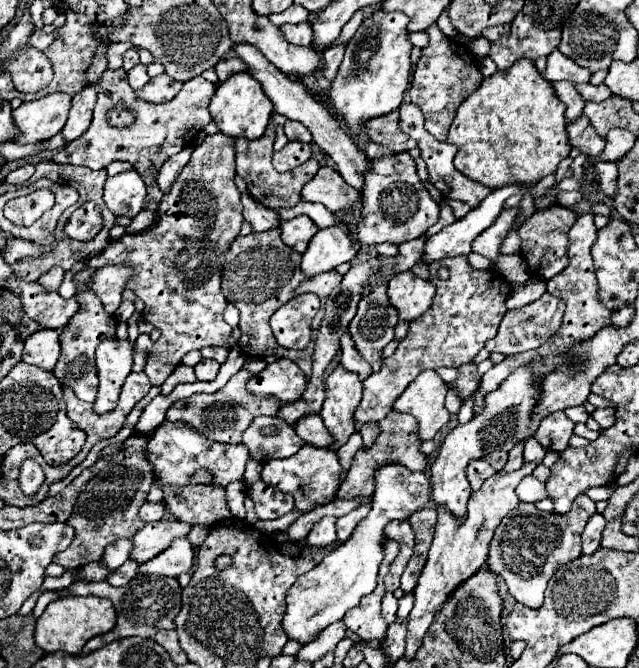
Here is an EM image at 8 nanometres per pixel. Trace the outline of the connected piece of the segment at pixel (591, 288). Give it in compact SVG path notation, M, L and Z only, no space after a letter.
M580 214L580 216L578 216L576 224L574 224L572 230L568 232L568 236L570 236L568 260L570 260L570 262L568 262L568 266L566 266L560 274L556 274L554 278L550 278L550 280L546 282L548 292L554 294L554 296L558 296L558 298L562 298L562 300L566 302L566 314L564 314L562 326L558 328L558 332L554 334L554 338L546 340L546 344L542 344L540 348L534 348L534 350L530 350L530 352L522 352L522 354L514 354L514 356L506 356L506 360L502 360L500 364L492 366L492 368L482 376L480 392L478 392L476 398L474 398L474 412L480 412L484 394L496 390L498 384L500 384L502 380L506 380L516 368L524 366L524 364L530 362L530 360L544 358L542 362L536 364L536 370L534 370L536 374L542 374L542 376L544 376L544 372L550 372L550 370L554 370L558 364L562 364L562 358L566 358L566 352L570 350L572 344L576 344L576 342L580 342L580 340L586 340L586 338L594 336L600 328L612 324L612 322L610 322L610 312L600 304L598 294L596 294L598 284L596 284L596 276L594 276L594 264L592 264L590 248L594 246L594 240L596 240L596 232L598 232L598 230L596 230L592 218L594 218L592 214Z

